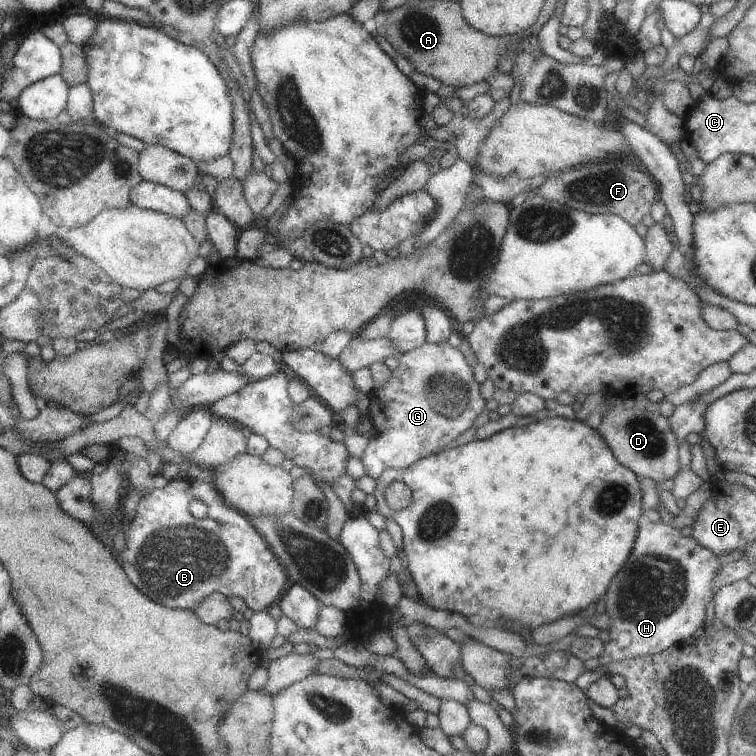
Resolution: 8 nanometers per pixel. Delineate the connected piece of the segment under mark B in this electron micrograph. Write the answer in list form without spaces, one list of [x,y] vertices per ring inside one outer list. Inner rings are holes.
[[[173,478],[163,488],[151,490],[137,502],[135,516],[128,527],[125,548],[114,552],[114,559],[121,564],[125,576],[137,590],[161,606],[193,611],[205,596],[217,593],[224,598],[236,596],[243,599],[252,611],[265,611],[279,602],[285,594],[285,586],[289,585],[284,567],[267,546],[265,538],[251,526],[249,518],[226,505],[210,479]],[[193,500],[207,506],[203,518],[193,518],[188,511],[189,502]]]

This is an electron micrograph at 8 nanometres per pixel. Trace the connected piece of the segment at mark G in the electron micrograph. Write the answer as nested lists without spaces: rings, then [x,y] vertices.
[[[423,342],[418,348],[398,355],[397,367],[389,372],[389,380],[383,386],[372,388],[368,394],[369,418],[371,424],[377,428],[379,437],[385,432],[397,432],[399,442],[405,442],[407,436],[407,458],[399,458],[399,468],[410,466],[422,457],[431,455],[436,450],[447,446],[451,440],[457,438],[473,425],[473,421],[485,409],[485,399],[479,394],[480,383],[473,380],[473,368],[467,365],[459,348],[453,348],[447,342],[430,344]]]

